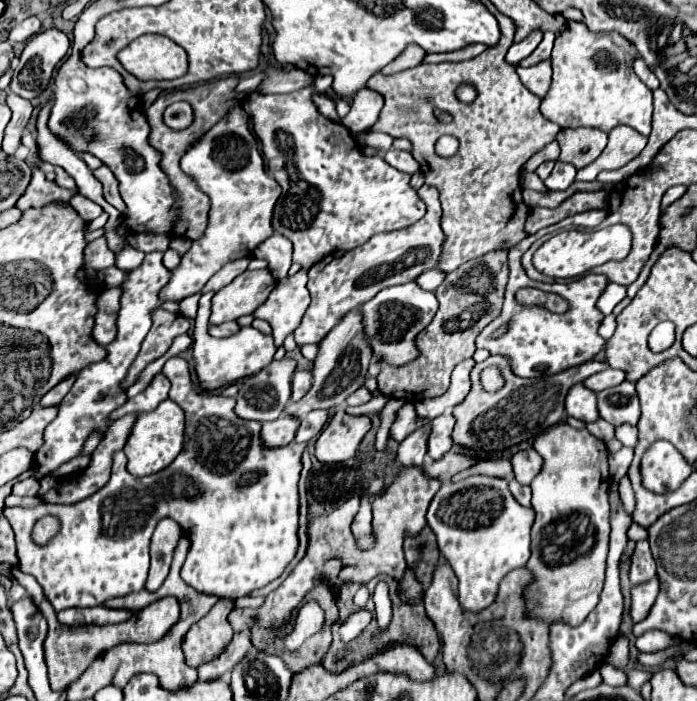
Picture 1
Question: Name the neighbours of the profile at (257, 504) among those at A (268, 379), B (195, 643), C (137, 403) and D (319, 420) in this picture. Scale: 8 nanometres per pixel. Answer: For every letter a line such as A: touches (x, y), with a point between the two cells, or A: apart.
A: touches (243, 417)
B: touches (228, 597)
C: touches (168, 381)
D: touches (300, 442)

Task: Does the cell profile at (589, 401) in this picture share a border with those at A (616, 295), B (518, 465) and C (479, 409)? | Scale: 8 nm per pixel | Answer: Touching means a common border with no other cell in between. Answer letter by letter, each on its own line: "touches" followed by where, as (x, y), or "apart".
A: apart
B: apart
C: touches (565, 396)

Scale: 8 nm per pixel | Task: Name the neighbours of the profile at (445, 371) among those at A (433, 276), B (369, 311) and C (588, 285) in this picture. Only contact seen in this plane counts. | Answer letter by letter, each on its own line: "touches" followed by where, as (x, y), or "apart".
A: touches (441, 283)
B: touches (416, 336)
C: touches (502, 302)

